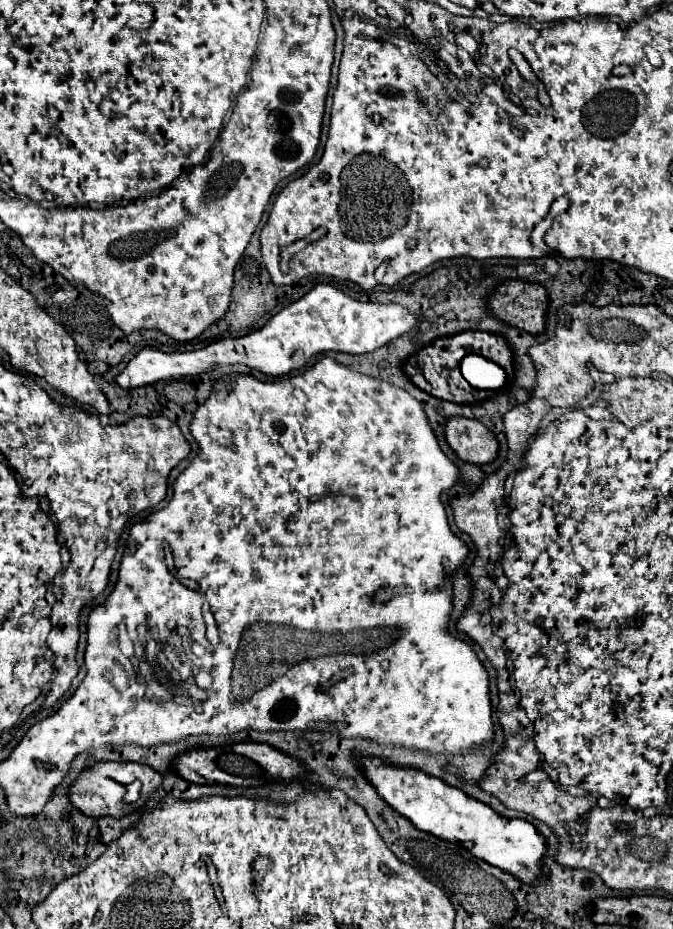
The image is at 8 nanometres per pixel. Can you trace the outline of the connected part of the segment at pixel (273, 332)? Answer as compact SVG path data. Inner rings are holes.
M315 285L305 297L273 315L265 327L249 335L213 341L203 349L189 353L161 353L147 347L127 363L127 367L115 377L115 383L123 389L131 389L151 385L155 381L197 377L213 371L217 365L247 365L249 369L257 369L267 377L281 377L289 371L301 369L317 353L371 353L373 349L387 345L395 337L401 337L401 333L413 329L413 323L417 323L417 317L401 305L361 303L331 285Z

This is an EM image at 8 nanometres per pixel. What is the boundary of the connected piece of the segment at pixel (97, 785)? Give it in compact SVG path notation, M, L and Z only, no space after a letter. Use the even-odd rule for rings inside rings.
M99 761L93 767L87 767L81 771L81 775L71 783L67 797L69 803L73 807L77 807L83 815L87 817L123 817L127 813L127 803L123 803L123 795L125 795L125 785L123 783L131 783L139 779L141 781L141 799L139 803L131 805L131 807L141 807L151 791L155 791L161 785L161 775L157 771L153 771L149 765L141 765L141 763L115 763L115 761Z

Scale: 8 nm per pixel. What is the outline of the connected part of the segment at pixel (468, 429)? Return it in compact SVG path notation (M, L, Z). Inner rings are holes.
M449 417L445 439L455 455L467 463L483 465L497 457L497 439L479 421L467 417Z

